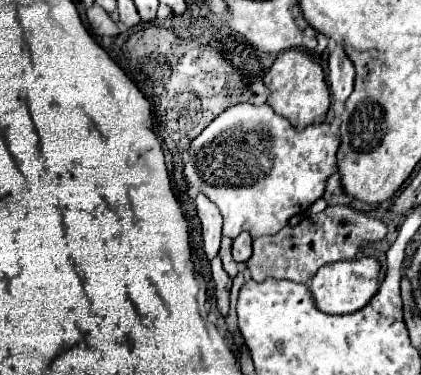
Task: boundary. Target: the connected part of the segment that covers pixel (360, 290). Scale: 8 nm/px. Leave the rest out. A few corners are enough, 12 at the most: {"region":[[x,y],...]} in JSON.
{"region":[[374,257],[324,265],[310,283],[324,313],[348,315],[380,289]]}

